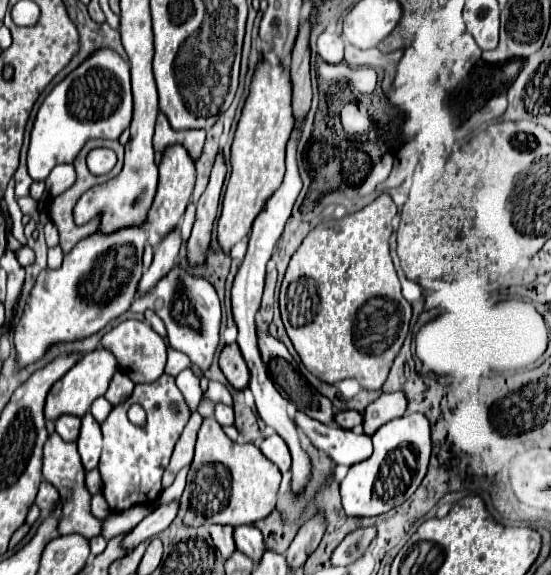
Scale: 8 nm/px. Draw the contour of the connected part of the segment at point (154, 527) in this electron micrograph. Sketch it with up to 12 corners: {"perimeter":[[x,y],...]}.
{"perimeter":[[179,501],[155,509],[125,537],[131,551],[175,519]]}

